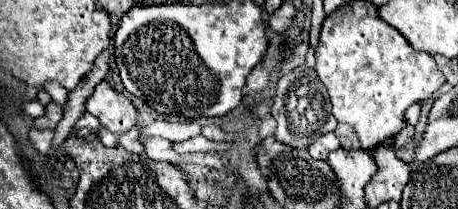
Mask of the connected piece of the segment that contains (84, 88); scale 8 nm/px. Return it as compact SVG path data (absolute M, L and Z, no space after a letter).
M103 51L99 55L99 59L95 61L95 67L91 73L87 73L79 85L69 93L69 99L67 99L67 105L65 105L65 113L63 113L63 119L59 121L59 125L55 127L55 141L53 145L59 147L61 141L73 131L73 125L77 123L77 119L85 113L85 99L93 93L93 89L105 79L109 71L109 53Z

